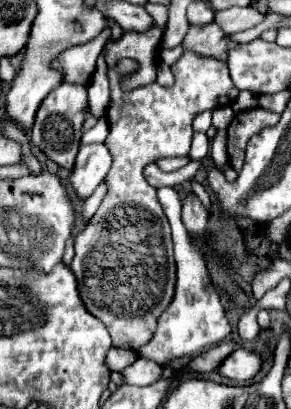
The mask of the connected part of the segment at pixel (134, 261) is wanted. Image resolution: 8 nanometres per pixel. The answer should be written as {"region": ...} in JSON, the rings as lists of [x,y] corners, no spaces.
{"region":[[[190,50],[184,52],[182,58],[172,66],[172,72],[176,78],[172,88],[162,88],[160,84],[154,82],[154,84],[138,86],[130,92],[124,92],[120,82],[124,76],[132,74],[134,70],[138,70],[138,64],[134,60],[120,60],[114,68],[108,68],[112,94],[110,94],[110,106],[106,110],[106,118],[110,122],[110,134],[106,138],[106,146],[114,158],[112,168],[106,176],[108,194],[102,200],[98,212],[92,216],[88,228],[76,236],[76,242],[74,242],[76,254],[70,266],[76,276],[78,292],[86,310],[106,326],[114,346],[126,348],[126,350],[138,350],[144,344],[148,344],[148,340],[152,340],[156,332],[156,322],[172,302],[174,288],[176,288],[176,264],[174,264],[174,252],[172,252],[170,224],[158,202],[156,188],[152,188],[144,180],[142,170],[146,164],[162,156],[186,156],[194,134],[192,118],[202,110],[216,108],[218,104],[228,106],[238,96],[238,90],[228,76],[228,66],[224,60],[200,56]]]}

